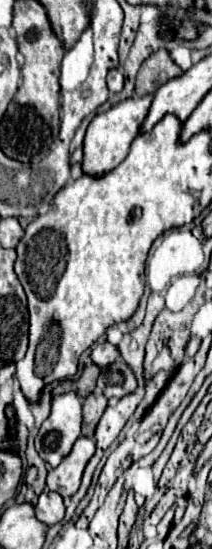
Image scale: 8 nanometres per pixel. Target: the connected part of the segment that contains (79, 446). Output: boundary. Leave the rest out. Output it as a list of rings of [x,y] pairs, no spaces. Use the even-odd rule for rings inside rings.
[[[81,436],[75,442],[75,448],[71,450],[71,454],[63,458],[63,464],[49,470],[47,488],[53,492],[59,492],[63,498],[73,496],[81,486],[83,470],[93,454],[95,454],[95,440]]]

